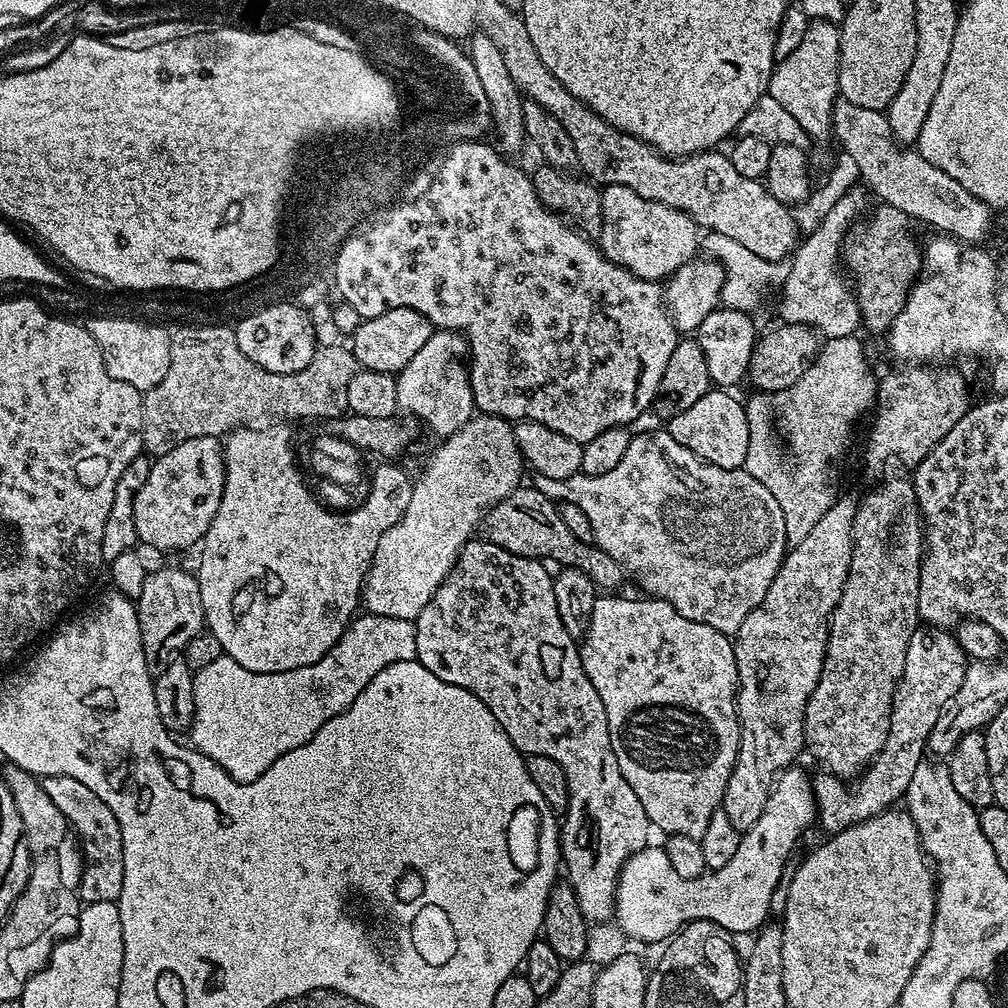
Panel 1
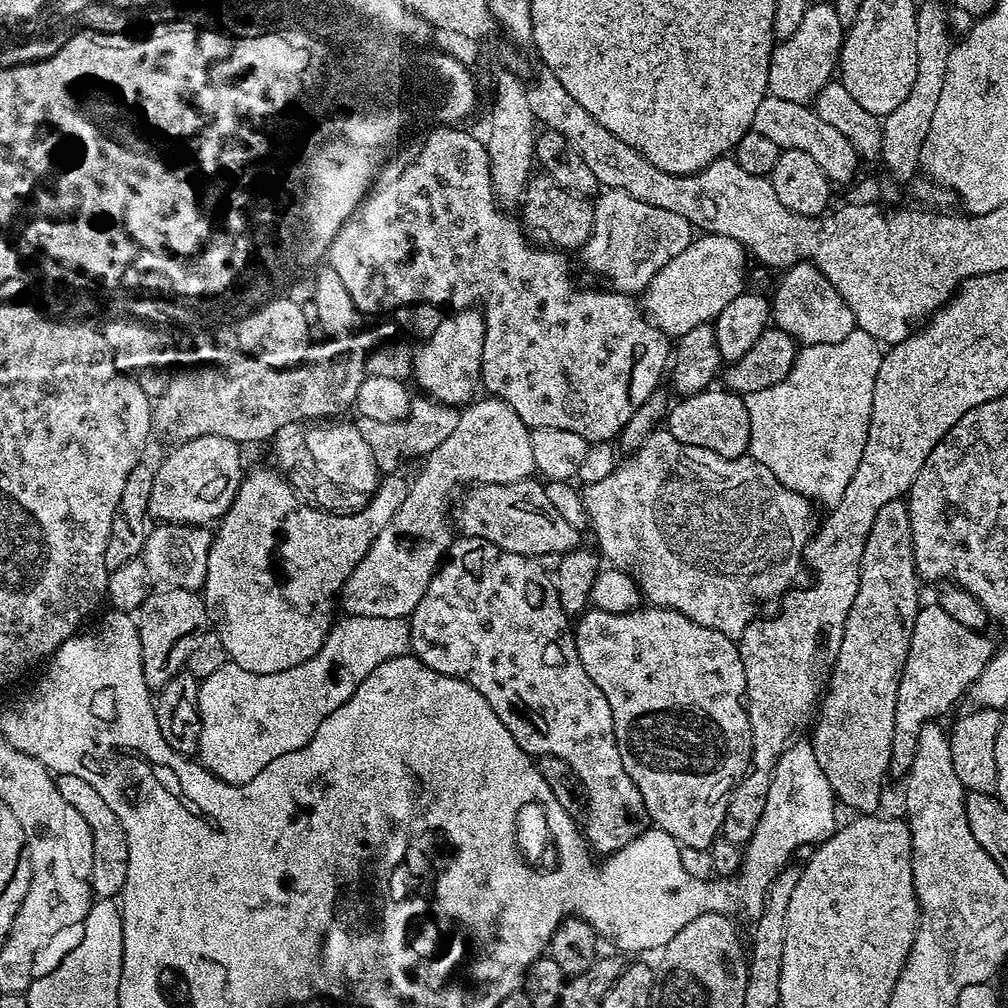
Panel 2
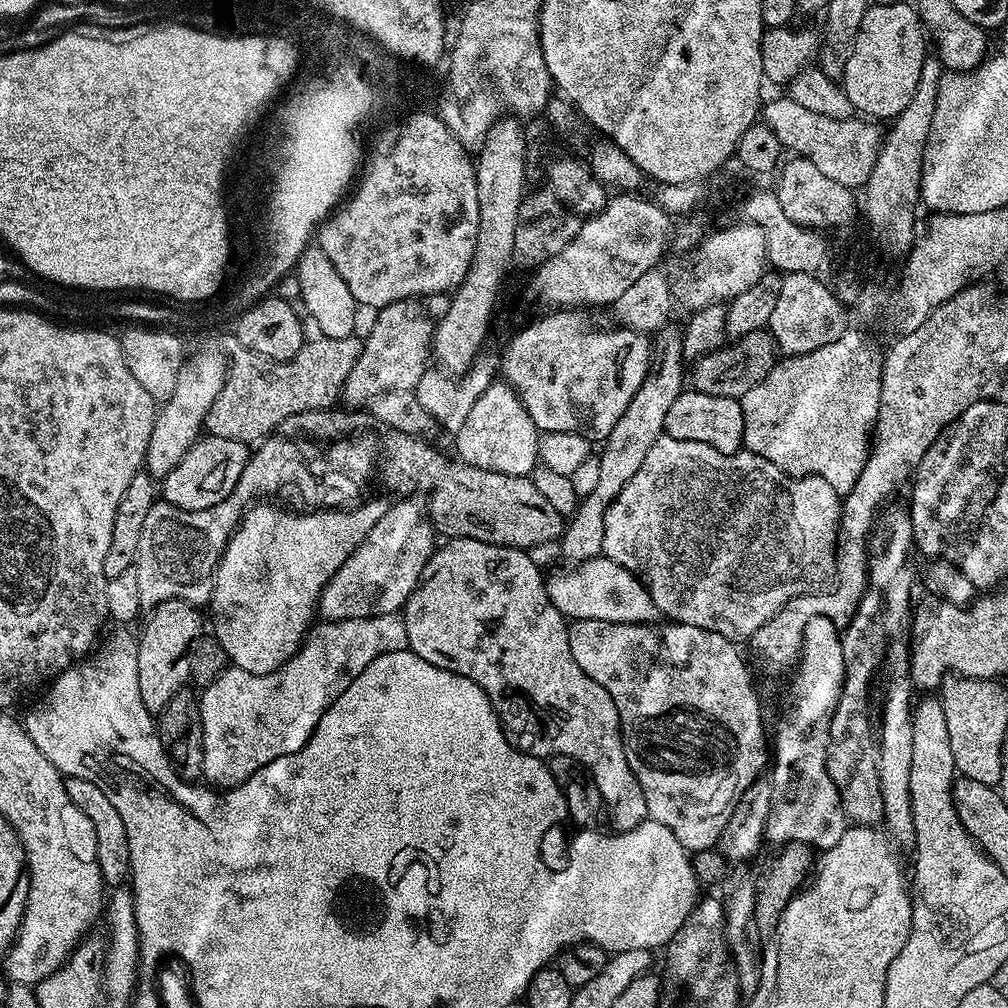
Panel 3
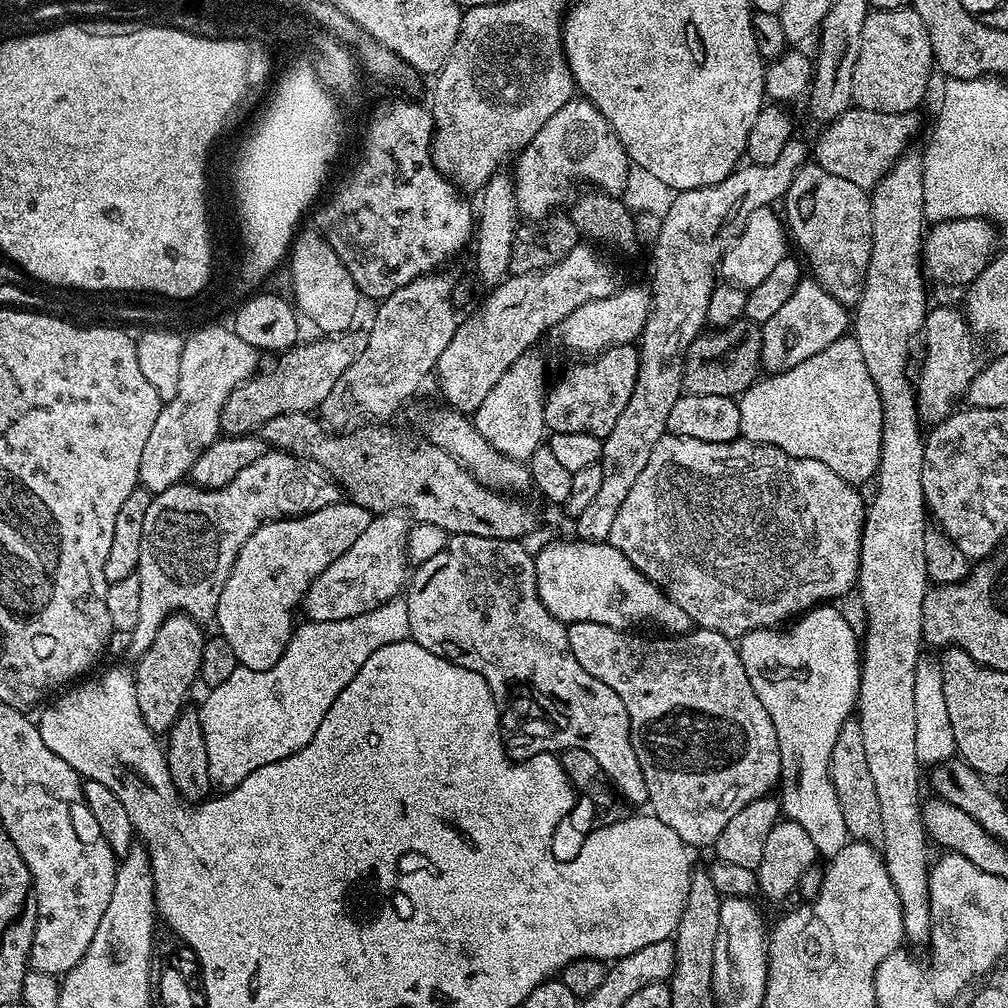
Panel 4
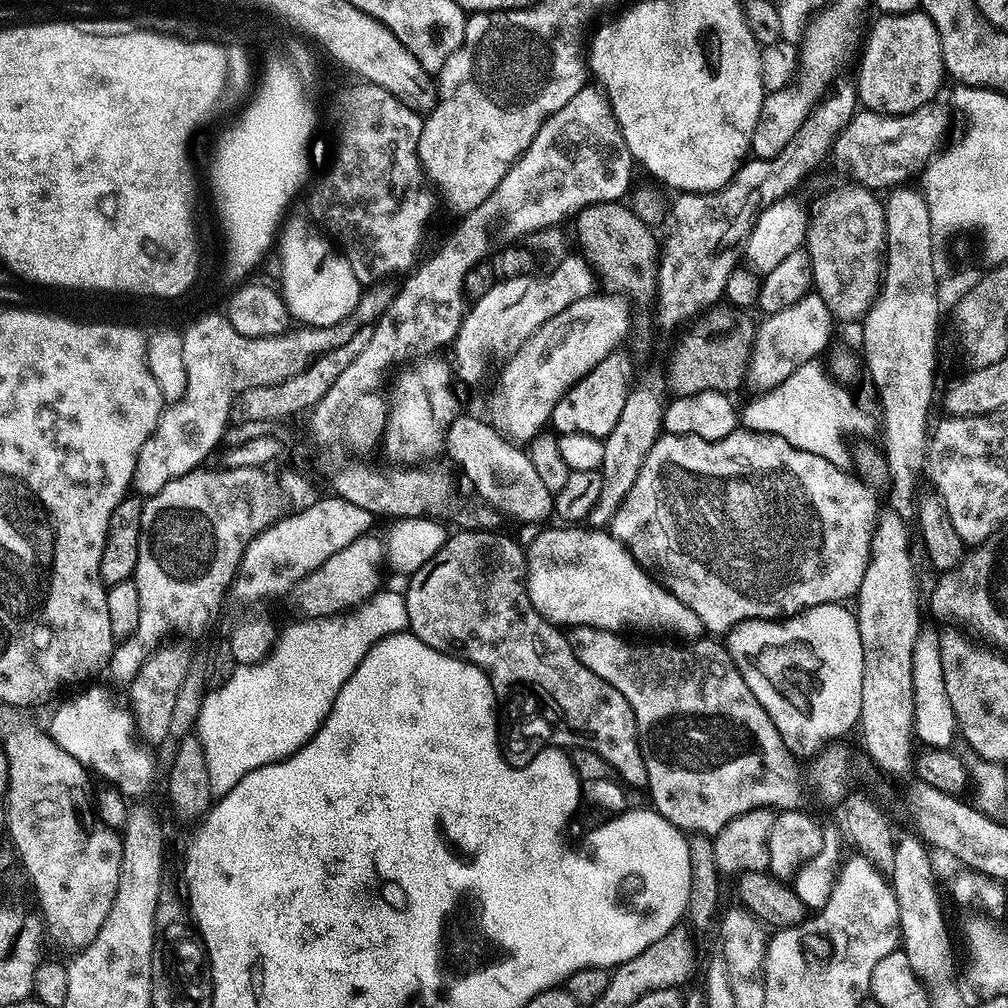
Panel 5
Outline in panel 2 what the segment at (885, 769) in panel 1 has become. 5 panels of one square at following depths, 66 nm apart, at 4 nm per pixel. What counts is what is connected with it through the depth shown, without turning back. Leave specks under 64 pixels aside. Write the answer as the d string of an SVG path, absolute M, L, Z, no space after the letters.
M932 602L932 605L921 607L920 613L916 616L912 637L908 643L908 653L904 663L904 673L898 686L898 702L894 710L894 738L892 739L892 766L893 773L907 774L914 762L914 750L920 737L922 726L933 723L960 695L967 693L972 683L979 678L982 670L991 662L994 655L992 640L980 630L973 630L962 626L946 610L940 608L939 603Z

